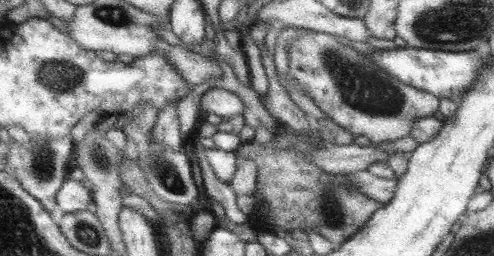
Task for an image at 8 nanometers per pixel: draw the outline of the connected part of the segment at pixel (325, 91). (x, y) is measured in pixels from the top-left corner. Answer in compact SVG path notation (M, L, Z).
M312 32L298 35L286 47L288 73L304 86L306 95L324 114L348 134L384 143L407 137L412 125L438 111L439 98L420 88L402 83L374 67L366 55L339 43L330 34Z

